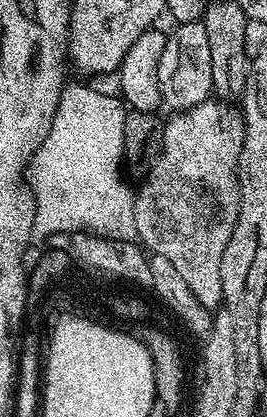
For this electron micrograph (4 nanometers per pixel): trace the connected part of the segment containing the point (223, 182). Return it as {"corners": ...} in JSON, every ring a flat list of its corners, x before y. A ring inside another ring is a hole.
{"corners":[[209,98,201,105,170,117,172,119,161,127,159,154,151,170,146,172,144,179,147,180,143,188,134,196,138,242,151,255,168,259,176,267,177,273,181,273,185,285,193,289,193,297,197,297,203,307,215,309,223,301,221,253,225,253,225,245,229,245,239,208,239,154,245,137,243,112,230,102]]}

